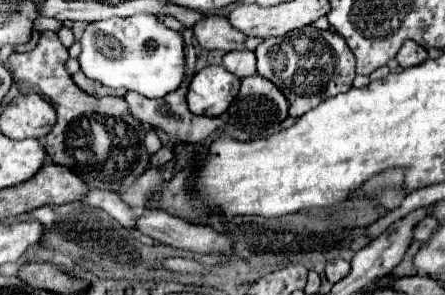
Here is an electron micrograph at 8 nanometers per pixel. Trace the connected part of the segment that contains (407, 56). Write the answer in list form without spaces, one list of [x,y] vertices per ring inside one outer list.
[[[404,42],[402,48],[396,54],[396,60],[400,62],[402,68],[410,68],[410,66],[418,66],[428,58],[428,52],[418,46],[416,42]]]

